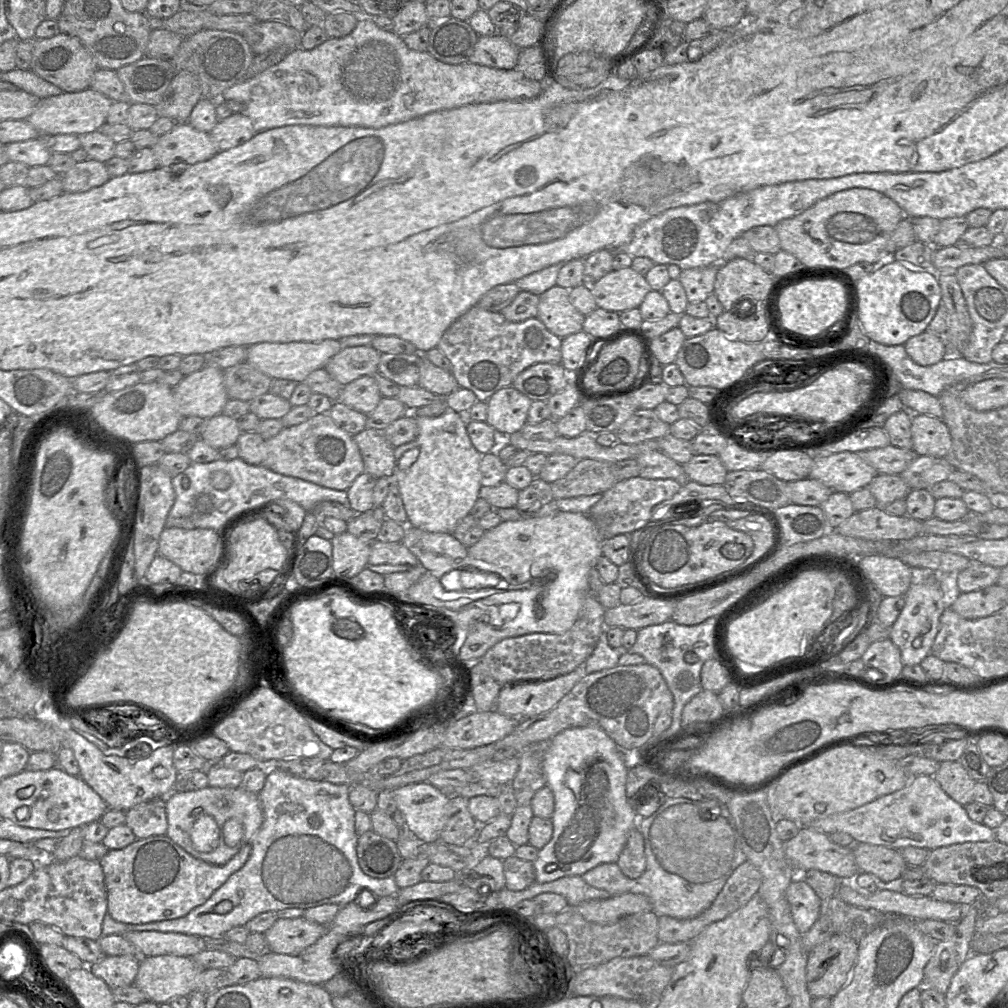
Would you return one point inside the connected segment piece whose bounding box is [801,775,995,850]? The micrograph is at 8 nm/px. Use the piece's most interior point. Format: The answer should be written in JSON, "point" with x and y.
{"point":[921,814]}

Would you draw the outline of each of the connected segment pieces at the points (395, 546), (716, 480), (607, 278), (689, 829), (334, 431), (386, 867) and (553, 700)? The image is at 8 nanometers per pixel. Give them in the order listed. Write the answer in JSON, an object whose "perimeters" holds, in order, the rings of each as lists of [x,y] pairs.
{"perimeters":[[[[375,540],[371,543],[370,556],[366,568],[381,575],[387,575],[411,570],[418,563],[417,557],[401,542]]],[[[695,454],[682,466],[687,479],[703,485],[723,485],[728,473],[718,455]]],[[[632,267],[611,270],[599,280],[589,284],[597,307],[621,313],[639,308],[651,291],[645,276]]],[[[678,797],[668,798],[649,817],[639,818],[637,828],[644,838],[646,868],[636,879],[625,876],[615,862],[599,864],[581,877],[589,885],[606,890],[611,895],[636,893],[647,896],[653,905],[652,912],[658,917],[691,919],[707,910],[724,887],[736,868],[747,861],[741,849],[739,834],[727,805],[717,800],[691,800]]],[[[329,413],[316,414],[301,424],[284,427],[277,435],[265,440],[265,458],[261,465],[276,473],[338,491],[347,491],[364,472],[363,458],[353,436],[339,428]]],[[[373,830],[358,837],[356,852],[361,870],[373,878],[394,875],[403,860],[396,841]]],[[[583,664],[553,679],[531,680],[513,688],[503,685],[497,697],[496,710],[516,719],[541,714],[553,708],[586,674]]]]}

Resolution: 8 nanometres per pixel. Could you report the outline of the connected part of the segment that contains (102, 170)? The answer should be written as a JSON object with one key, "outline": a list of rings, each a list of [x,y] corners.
{"outline":[[[96,160],[76,162],[66,173],[57,176],[62,179],[65,193],[86,192],[111,178],[105,164]]]}

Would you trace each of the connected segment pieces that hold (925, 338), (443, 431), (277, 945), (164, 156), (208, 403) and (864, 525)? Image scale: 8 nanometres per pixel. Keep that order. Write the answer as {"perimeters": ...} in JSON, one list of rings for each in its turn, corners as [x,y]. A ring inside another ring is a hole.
{"perimeters":[[[[928,331],[909,338],[903,345],[908,356],[920,366],[936,364],[948,356],[944,338]]],[[[447,409],[437,417],[415,415],[418,435],[414,440],[394,448],[394,482],[397,484],[408,516],[408,525],[432,533],[453,533],[457,523],[470,514],[481,485],[480,461],[482,455],[473,446],[464,414]]],[[[297,917],[277,919],[264,935],[269,951],[296,955],[314,944],[325,932],[326,926]]],[[[187,122],[176,124],[171,131],[160,136],[152,150],[158,162],[158,167],[177,163],[193,165],[207,161],[219,152],[209,133],[197,130]]],[[[205,365],[173,388],[174,397],[183,417],[198,416],[209,419],[222,413],[229,397],[224,386],[223,370]]],[[[882,506],[855,512],[834,531],[867,540],[906,540],[922,534],[922,522],[907,515],[888,514]]]]}

